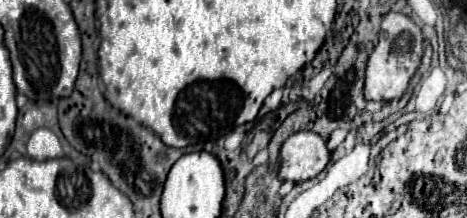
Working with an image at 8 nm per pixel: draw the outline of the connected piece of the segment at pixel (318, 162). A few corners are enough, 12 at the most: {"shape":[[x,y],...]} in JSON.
{"shape":[[312,130],[290,134],[280,148],[280,180],[304,182],[330,160]]}

